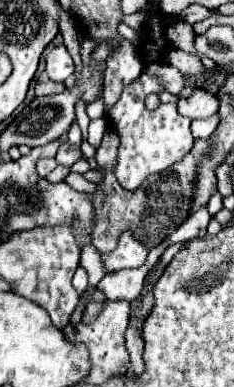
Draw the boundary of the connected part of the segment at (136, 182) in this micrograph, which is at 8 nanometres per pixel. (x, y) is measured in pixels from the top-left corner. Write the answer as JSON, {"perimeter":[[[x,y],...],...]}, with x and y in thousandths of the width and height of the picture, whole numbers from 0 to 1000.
{"perimeter":[[[615,176],[607,191],[590,196],[590,207],[573,207],[564,217],[521,227],[504,264],[462,284],[462,320],[513,351],[487,450],[496,450],[504,470],[521,475],[521,486],[538,486],[538,491],[581,491],[632,450],[692,444],[692,439],[726,434],[744,419],[778,413],[829,372],[829,351],[812,341],[812,305],[769,300],[752,274],[701,269],[701,274],[667,279],[658,289],[624,284],[615,253],[650,238],[684,243],[684,238],[701,238],[701,222],[658,191],[641,191]]]}

